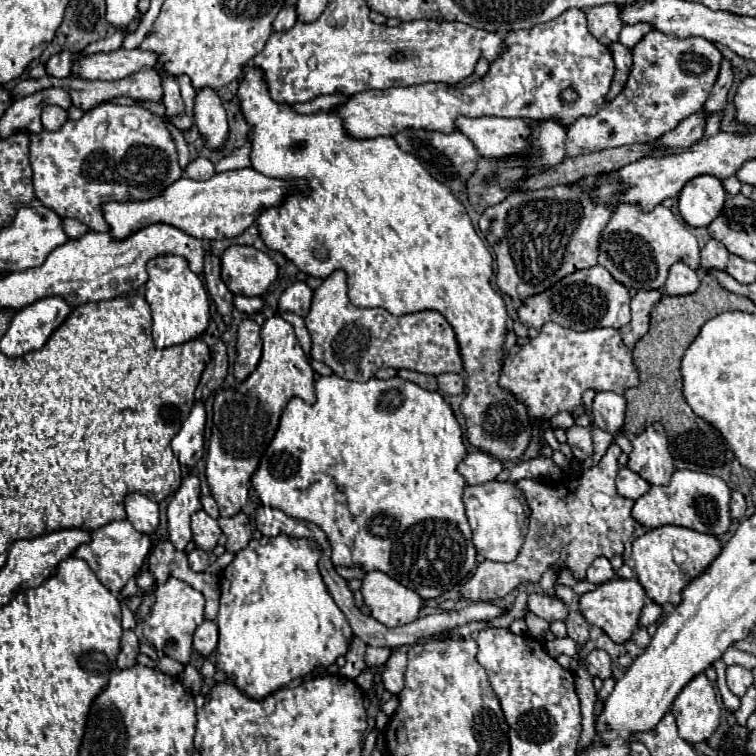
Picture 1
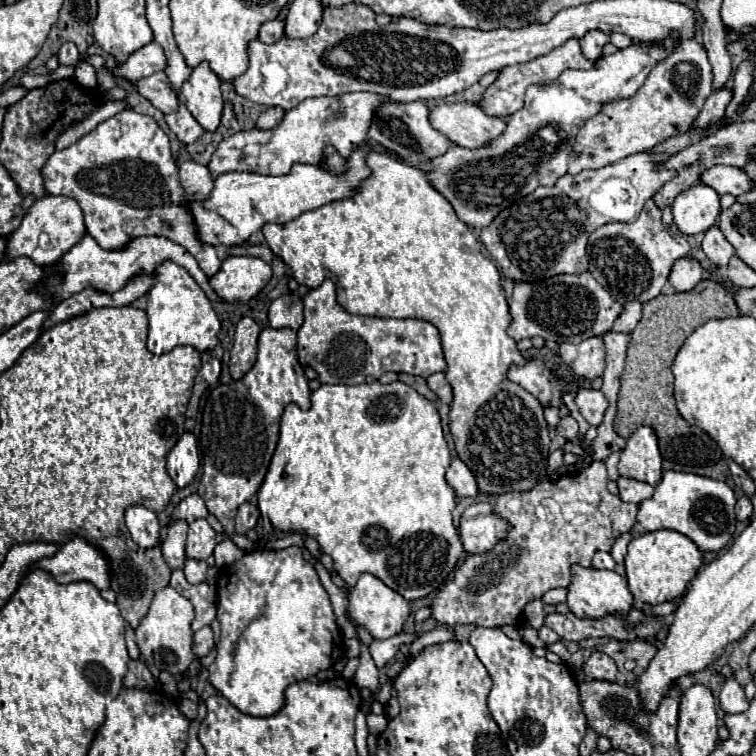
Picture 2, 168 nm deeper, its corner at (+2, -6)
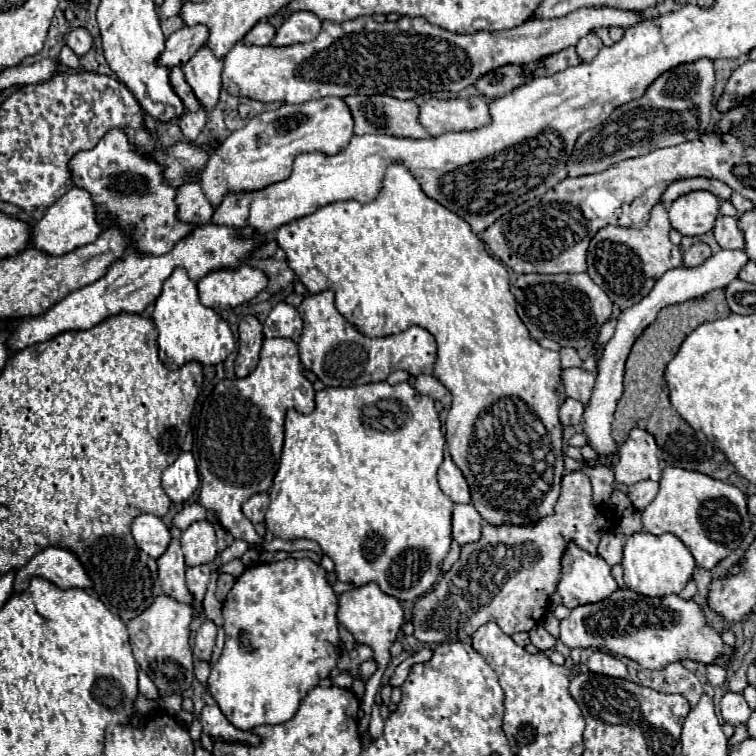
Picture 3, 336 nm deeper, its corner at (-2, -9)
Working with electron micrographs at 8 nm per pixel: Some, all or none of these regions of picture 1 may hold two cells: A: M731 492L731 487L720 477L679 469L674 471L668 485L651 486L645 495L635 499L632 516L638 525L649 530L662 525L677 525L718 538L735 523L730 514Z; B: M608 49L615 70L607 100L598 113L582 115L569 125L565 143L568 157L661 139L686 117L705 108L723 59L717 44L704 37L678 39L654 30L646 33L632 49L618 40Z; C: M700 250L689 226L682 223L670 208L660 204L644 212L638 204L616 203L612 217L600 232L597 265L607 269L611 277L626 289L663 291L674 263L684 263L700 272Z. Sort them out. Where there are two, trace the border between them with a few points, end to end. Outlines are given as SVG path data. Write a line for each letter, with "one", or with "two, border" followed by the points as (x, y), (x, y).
A: one
B: two, border (631, 49), (632, 63), (623, 87), (617, 94), (607, 100)
C: one

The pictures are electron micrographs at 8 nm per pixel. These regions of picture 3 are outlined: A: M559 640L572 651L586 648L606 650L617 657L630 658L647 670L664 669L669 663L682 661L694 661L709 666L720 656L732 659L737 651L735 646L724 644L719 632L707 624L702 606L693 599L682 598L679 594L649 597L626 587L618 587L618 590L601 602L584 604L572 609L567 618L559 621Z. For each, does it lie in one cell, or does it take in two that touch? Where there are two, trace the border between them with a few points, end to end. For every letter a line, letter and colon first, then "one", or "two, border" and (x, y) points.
A: one

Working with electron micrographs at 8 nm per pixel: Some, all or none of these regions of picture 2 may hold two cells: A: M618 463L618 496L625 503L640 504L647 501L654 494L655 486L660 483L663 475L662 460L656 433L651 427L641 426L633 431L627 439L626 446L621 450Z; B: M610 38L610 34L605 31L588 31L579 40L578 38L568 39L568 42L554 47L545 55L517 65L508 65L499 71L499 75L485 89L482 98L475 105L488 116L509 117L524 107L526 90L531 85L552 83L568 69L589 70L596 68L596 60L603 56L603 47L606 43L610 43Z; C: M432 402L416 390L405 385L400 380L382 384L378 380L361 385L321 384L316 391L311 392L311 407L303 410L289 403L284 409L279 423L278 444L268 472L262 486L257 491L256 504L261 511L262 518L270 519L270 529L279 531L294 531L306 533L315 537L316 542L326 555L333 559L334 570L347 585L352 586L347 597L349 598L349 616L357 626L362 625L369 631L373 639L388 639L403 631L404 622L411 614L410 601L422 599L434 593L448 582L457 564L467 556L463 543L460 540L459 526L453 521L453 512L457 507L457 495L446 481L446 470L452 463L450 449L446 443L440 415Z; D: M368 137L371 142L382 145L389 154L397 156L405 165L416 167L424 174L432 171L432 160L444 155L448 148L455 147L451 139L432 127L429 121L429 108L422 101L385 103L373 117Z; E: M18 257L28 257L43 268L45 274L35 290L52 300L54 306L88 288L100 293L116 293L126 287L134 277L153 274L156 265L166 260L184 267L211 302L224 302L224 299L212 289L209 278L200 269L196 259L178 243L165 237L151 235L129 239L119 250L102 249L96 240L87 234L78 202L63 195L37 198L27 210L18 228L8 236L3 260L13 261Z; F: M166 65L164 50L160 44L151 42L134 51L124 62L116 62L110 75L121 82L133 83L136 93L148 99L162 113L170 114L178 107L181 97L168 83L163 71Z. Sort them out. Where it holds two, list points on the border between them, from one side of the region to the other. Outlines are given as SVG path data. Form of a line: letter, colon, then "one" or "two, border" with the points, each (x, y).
A: two, border (620, 476), (635, 478), (654, 486)
B: two, border (579, 40), (581, 51), (588, 58), (595, 60)
C: two, border (353, 588), (355, 582), (365, 572), (370, 572), (409, 602)
D: one
E: two, border (86, 234), (54, 262), (42, 267)
F: two, border (162, 70), (158, 70), (148, 76), (143, 76), (133, 83)

